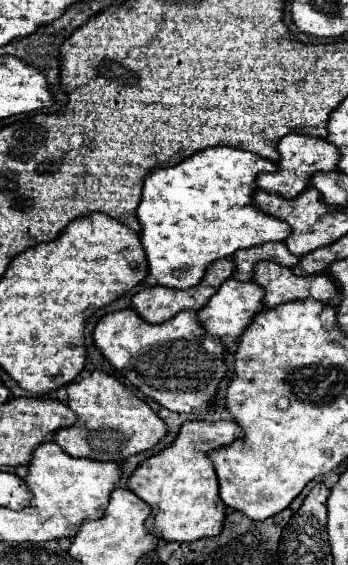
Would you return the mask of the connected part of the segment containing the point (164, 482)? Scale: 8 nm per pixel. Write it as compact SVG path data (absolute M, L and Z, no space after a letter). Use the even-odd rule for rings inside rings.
M185 421L181 425L181 431L177 433L177 437L173 439L173 443L169 443L169 447L165 447L161 453L145 459L135 471L133 475L127 479L127 489L131 489L135 495L139 495L139 499L143 499L145 503L149 503L153 507L153 515L145 521L145 527L165 539L165 541L195 541L201 537L213 537L221 531L223 527L223 519L225 519L225 505L219 497L219 483L217 483L217 475L213 469L213 463L207 457L207 451L227 445L231 441L235 441L241 435L241 429L237 423L233 421Z

